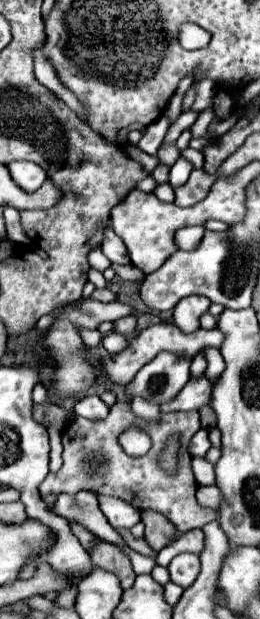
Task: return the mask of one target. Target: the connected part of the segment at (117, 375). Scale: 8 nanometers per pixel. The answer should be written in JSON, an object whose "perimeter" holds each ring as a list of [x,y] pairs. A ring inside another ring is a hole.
{"perimeter":[[[158,323],[152,327],[146,327],[122,353],[118,355],[110,355],[110,357],[102,357],[100,359],[100,369],[102,373],[108,377],[110,383],[116,385],[126,385],[128,381],[134,379],[134,375],[140,371],[140,367],[144,367],[146,363],[150,363],[160,351],[170,351],[170,353],[178,353],[184,355],[186,359],[194,359],[194,355],[198,351],[202,351],[204,347],[217,347],[220,348],[224,341],[224,335],[220,329],[198,329],[192,335],[184,335],[174,323]]]}

